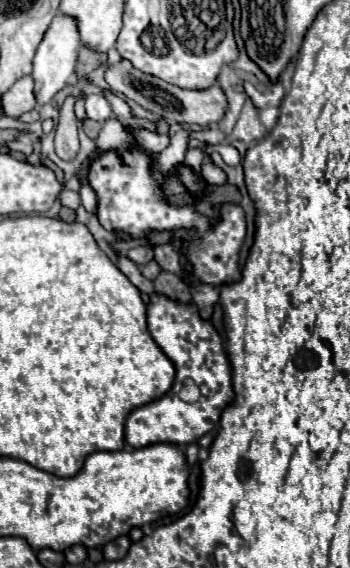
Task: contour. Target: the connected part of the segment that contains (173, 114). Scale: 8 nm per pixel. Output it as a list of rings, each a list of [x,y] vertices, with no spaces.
[[[122,58],[116,64],[110,64],[104,72],[104,78],[108,82],[108,86],[120,94],[124,94],[126,98],[134,100],[136,104],[152,110],[154,114],[162,116],[168,122],[184,122],[184,124],[200,124],[200,126],[210,126],[216,124],[226,110],[226,94],[218,84],[212,84],[204,90],[186,90],[174,84],[168,84],[152,74],[140,72],[132,66],[130,60]]]

